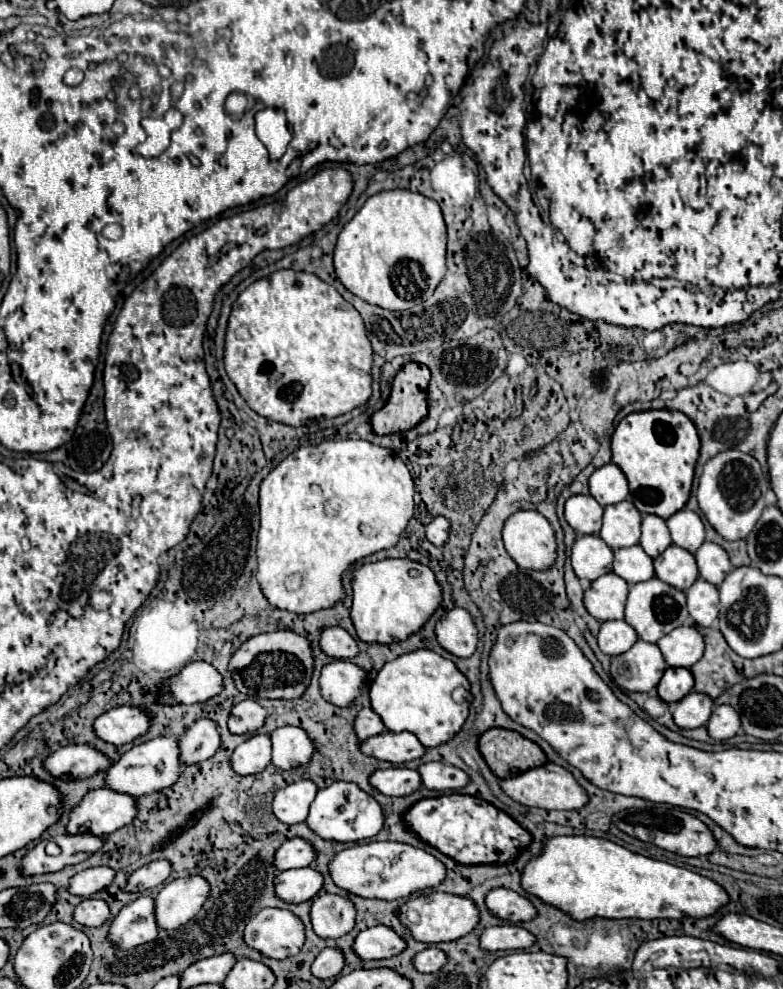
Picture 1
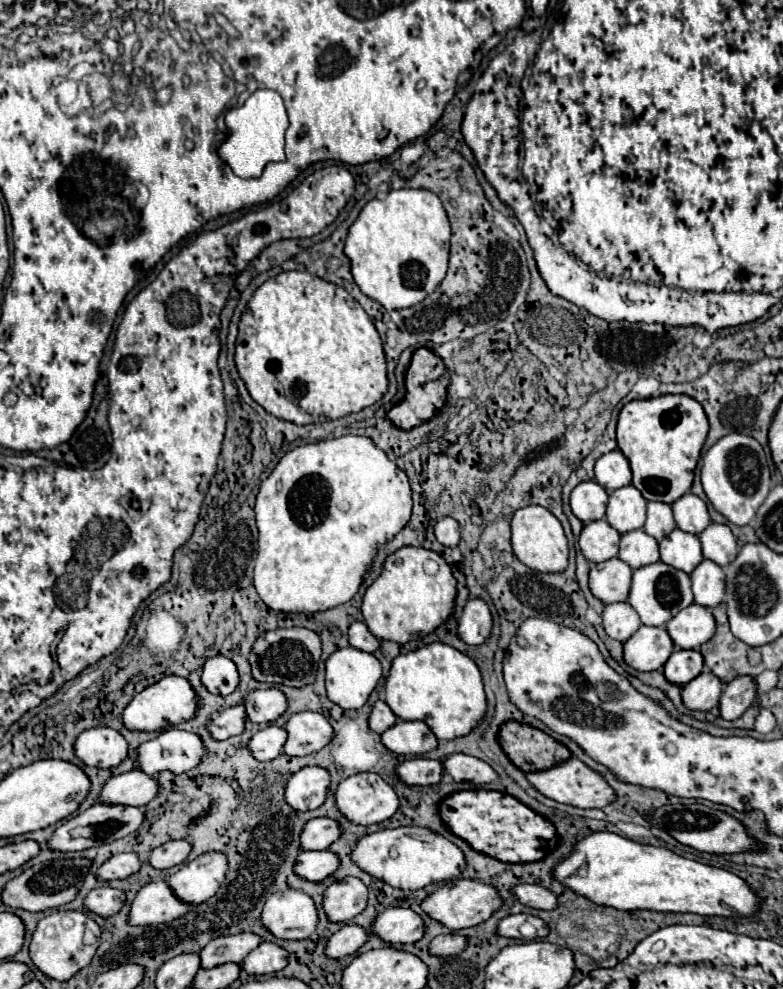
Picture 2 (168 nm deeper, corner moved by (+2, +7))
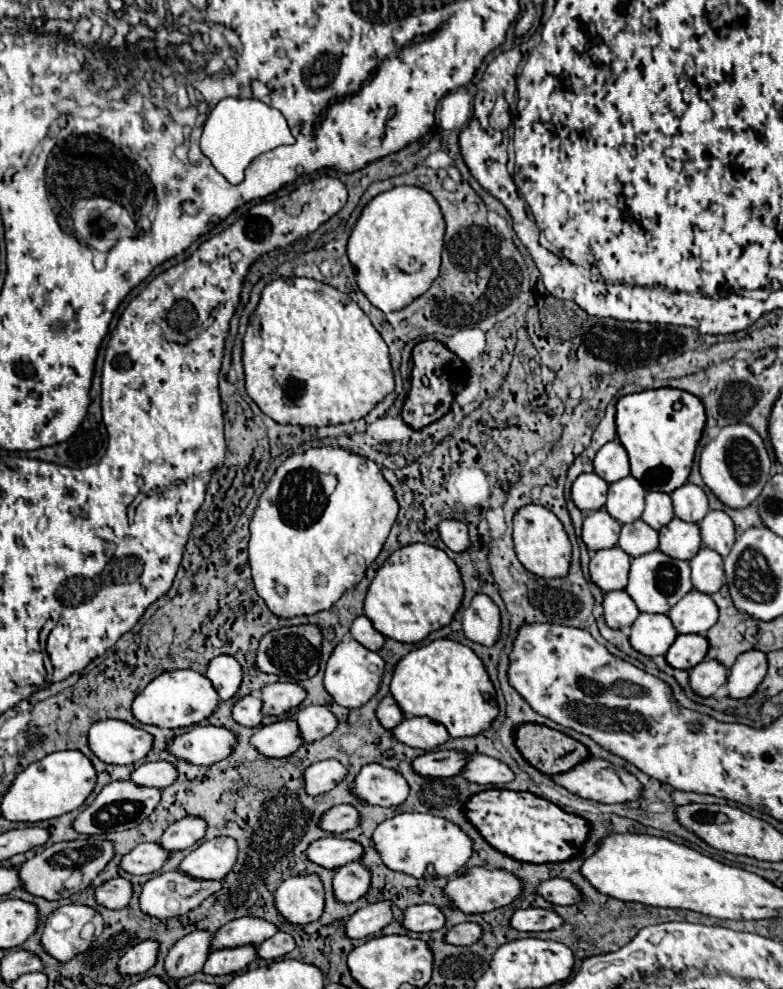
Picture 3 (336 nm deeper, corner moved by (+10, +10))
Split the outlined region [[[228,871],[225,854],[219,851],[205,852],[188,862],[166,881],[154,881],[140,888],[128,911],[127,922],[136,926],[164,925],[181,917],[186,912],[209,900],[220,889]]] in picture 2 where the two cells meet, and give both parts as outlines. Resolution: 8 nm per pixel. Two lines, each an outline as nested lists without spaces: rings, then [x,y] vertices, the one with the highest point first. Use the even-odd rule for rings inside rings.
[[[205,852],[168,878],[168,887],[184,904],[196,906],[209,900],[220,889],[228,871],[225,854]]]
[[[164,880],[150,882],[140,888],[131,905],[127,922],[136,926],[164,925],[193,908],[178,900]]]

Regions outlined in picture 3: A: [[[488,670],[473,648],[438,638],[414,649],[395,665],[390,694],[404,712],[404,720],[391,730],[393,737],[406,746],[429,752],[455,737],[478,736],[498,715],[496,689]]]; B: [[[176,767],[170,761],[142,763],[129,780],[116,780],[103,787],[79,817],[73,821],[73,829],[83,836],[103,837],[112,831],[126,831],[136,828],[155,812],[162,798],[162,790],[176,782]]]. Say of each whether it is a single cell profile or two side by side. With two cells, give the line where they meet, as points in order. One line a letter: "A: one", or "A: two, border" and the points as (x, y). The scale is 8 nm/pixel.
A: two, border (405, 717), (416, 715), (428, 716), (439, 722), (451, 737)
B: two, border (129, 780), (133, 780), (138, 784), (155, 786), (161, 790)

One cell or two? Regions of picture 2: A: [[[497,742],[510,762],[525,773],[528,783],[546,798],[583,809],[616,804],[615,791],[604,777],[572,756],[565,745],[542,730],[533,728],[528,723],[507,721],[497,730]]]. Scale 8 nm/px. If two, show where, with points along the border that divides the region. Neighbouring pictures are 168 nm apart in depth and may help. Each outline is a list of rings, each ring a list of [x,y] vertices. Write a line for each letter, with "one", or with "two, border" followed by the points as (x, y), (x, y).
A: two, border (571, 756), (545, 769), (525, 773)

